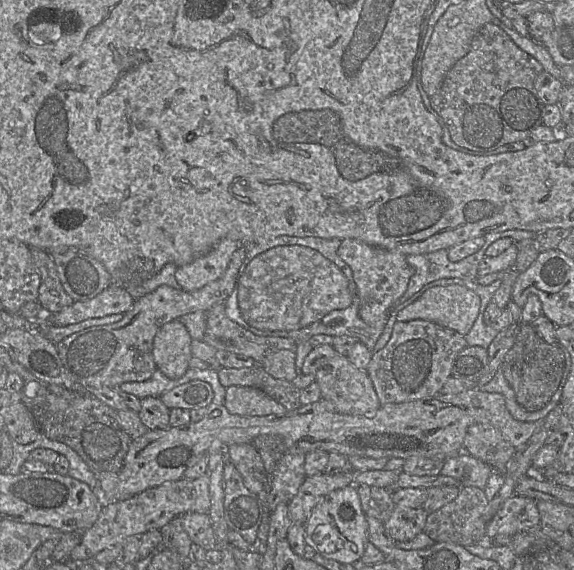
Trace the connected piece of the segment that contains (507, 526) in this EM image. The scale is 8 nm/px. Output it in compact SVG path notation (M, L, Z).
M513 495L508 498L488 523L486 536L493 540L498 536L515 536L536 530L540 513L533 498Z

